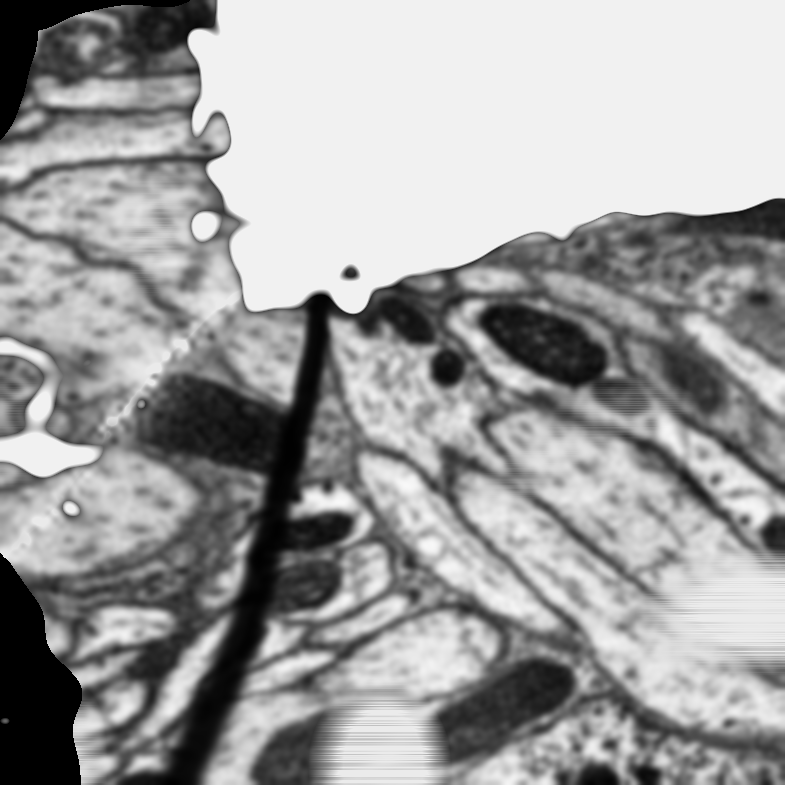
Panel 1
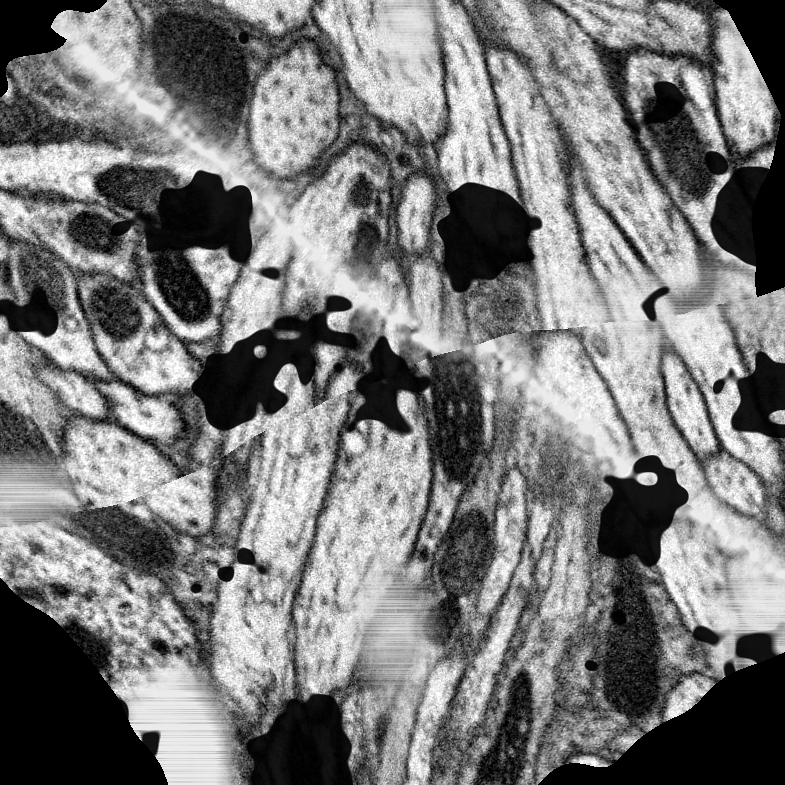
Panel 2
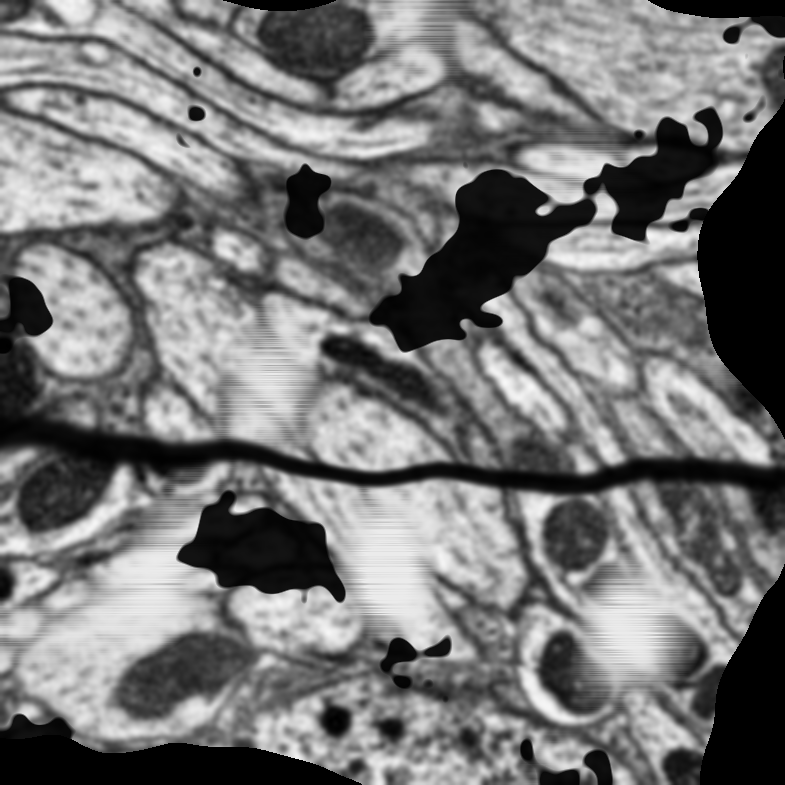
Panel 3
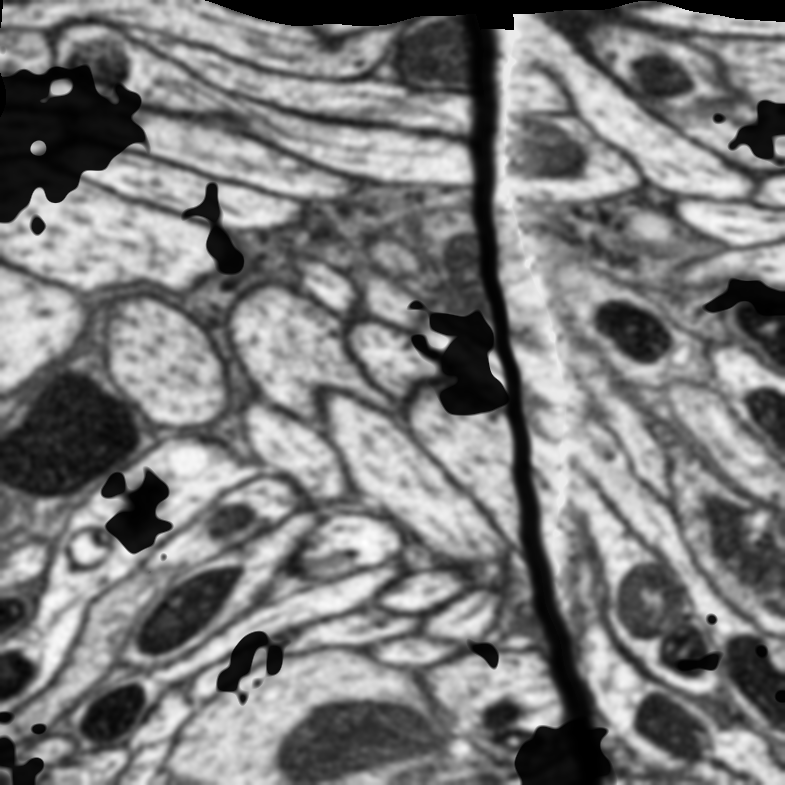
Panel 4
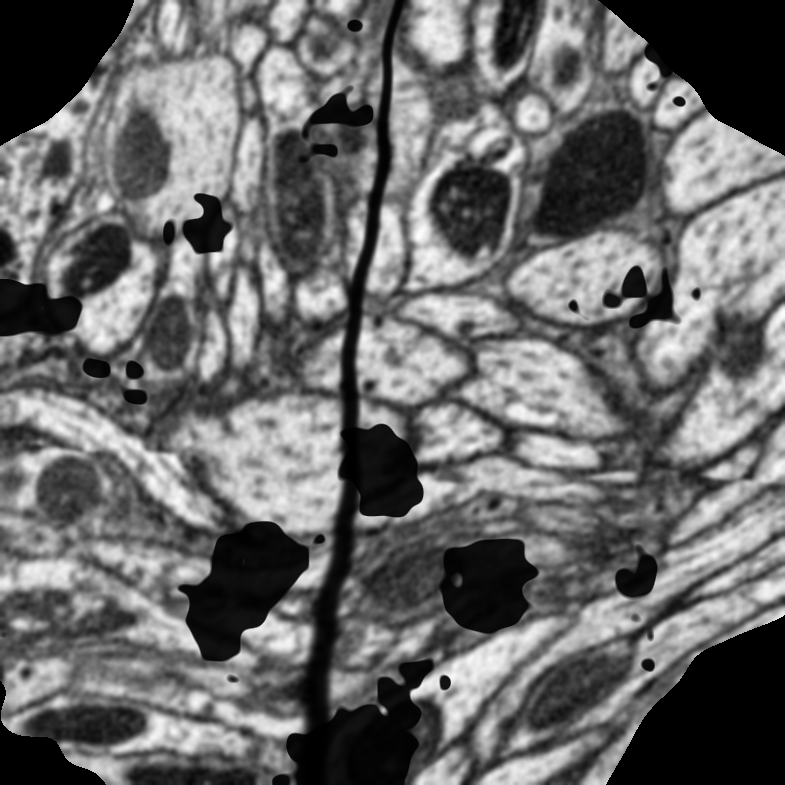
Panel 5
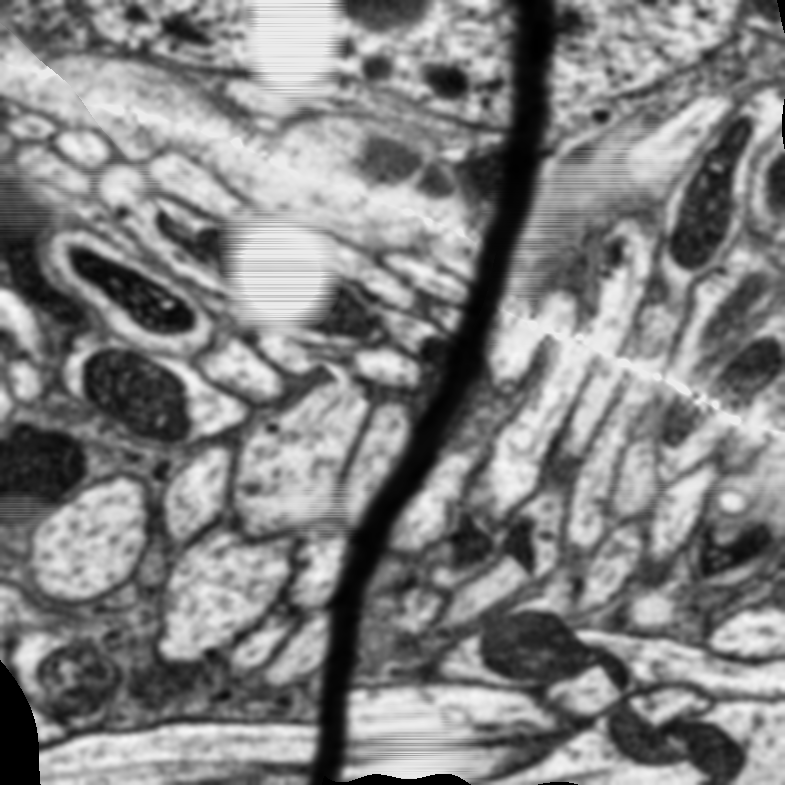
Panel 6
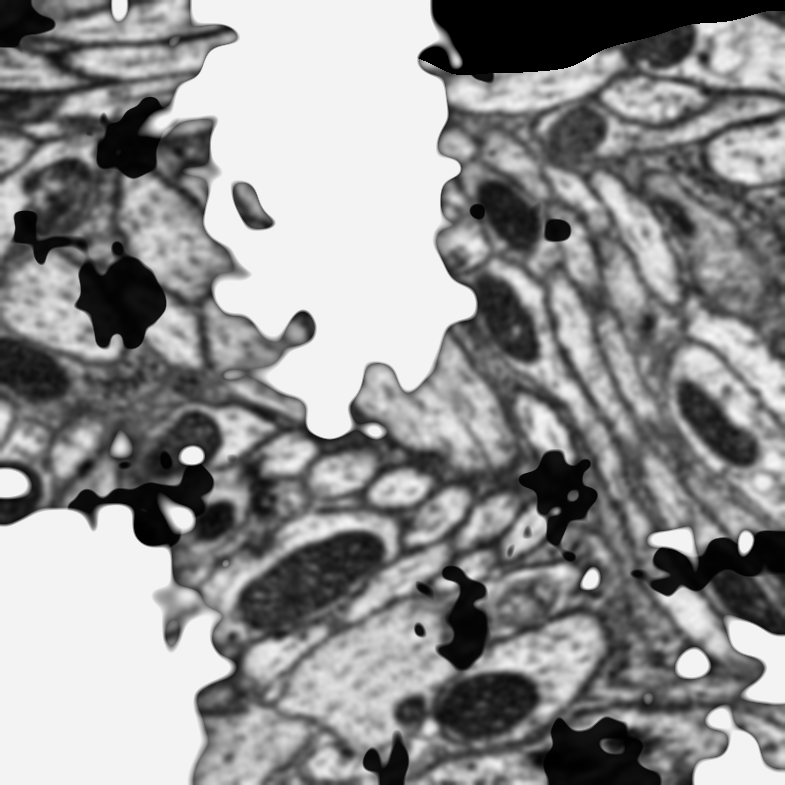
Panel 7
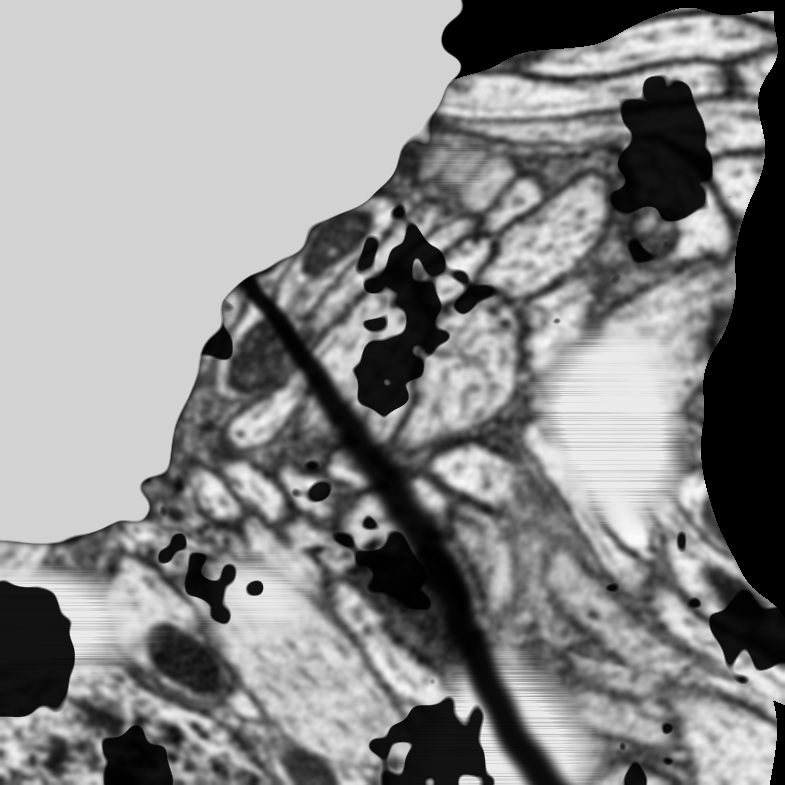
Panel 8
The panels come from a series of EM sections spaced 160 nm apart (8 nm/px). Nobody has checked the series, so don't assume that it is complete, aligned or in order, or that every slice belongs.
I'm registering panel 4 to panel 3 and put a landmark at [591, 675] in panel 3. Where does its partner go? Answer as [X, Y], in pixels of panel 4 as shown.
[689, 736]

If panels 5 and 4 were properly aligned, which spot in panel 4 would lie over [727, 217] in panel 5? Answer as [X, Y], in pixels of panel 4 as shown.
[28, 262]

